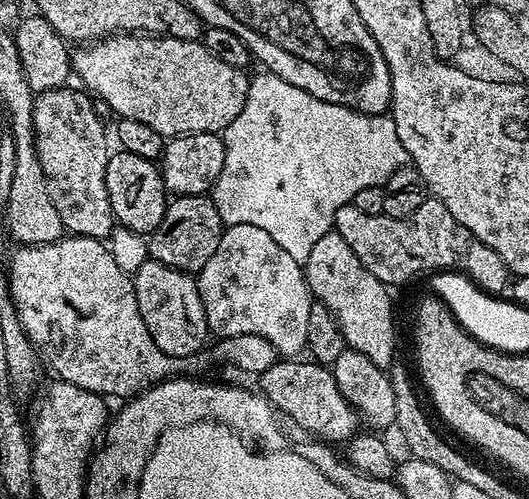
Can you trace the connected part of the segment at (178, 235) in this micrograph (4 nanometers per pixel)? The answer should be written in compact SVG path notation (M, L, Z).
M178 196L167 205L163 221L148 239L148 255L163 265L169 265L191 274L198 273L215 254L222 240L225 225L212 197Z

